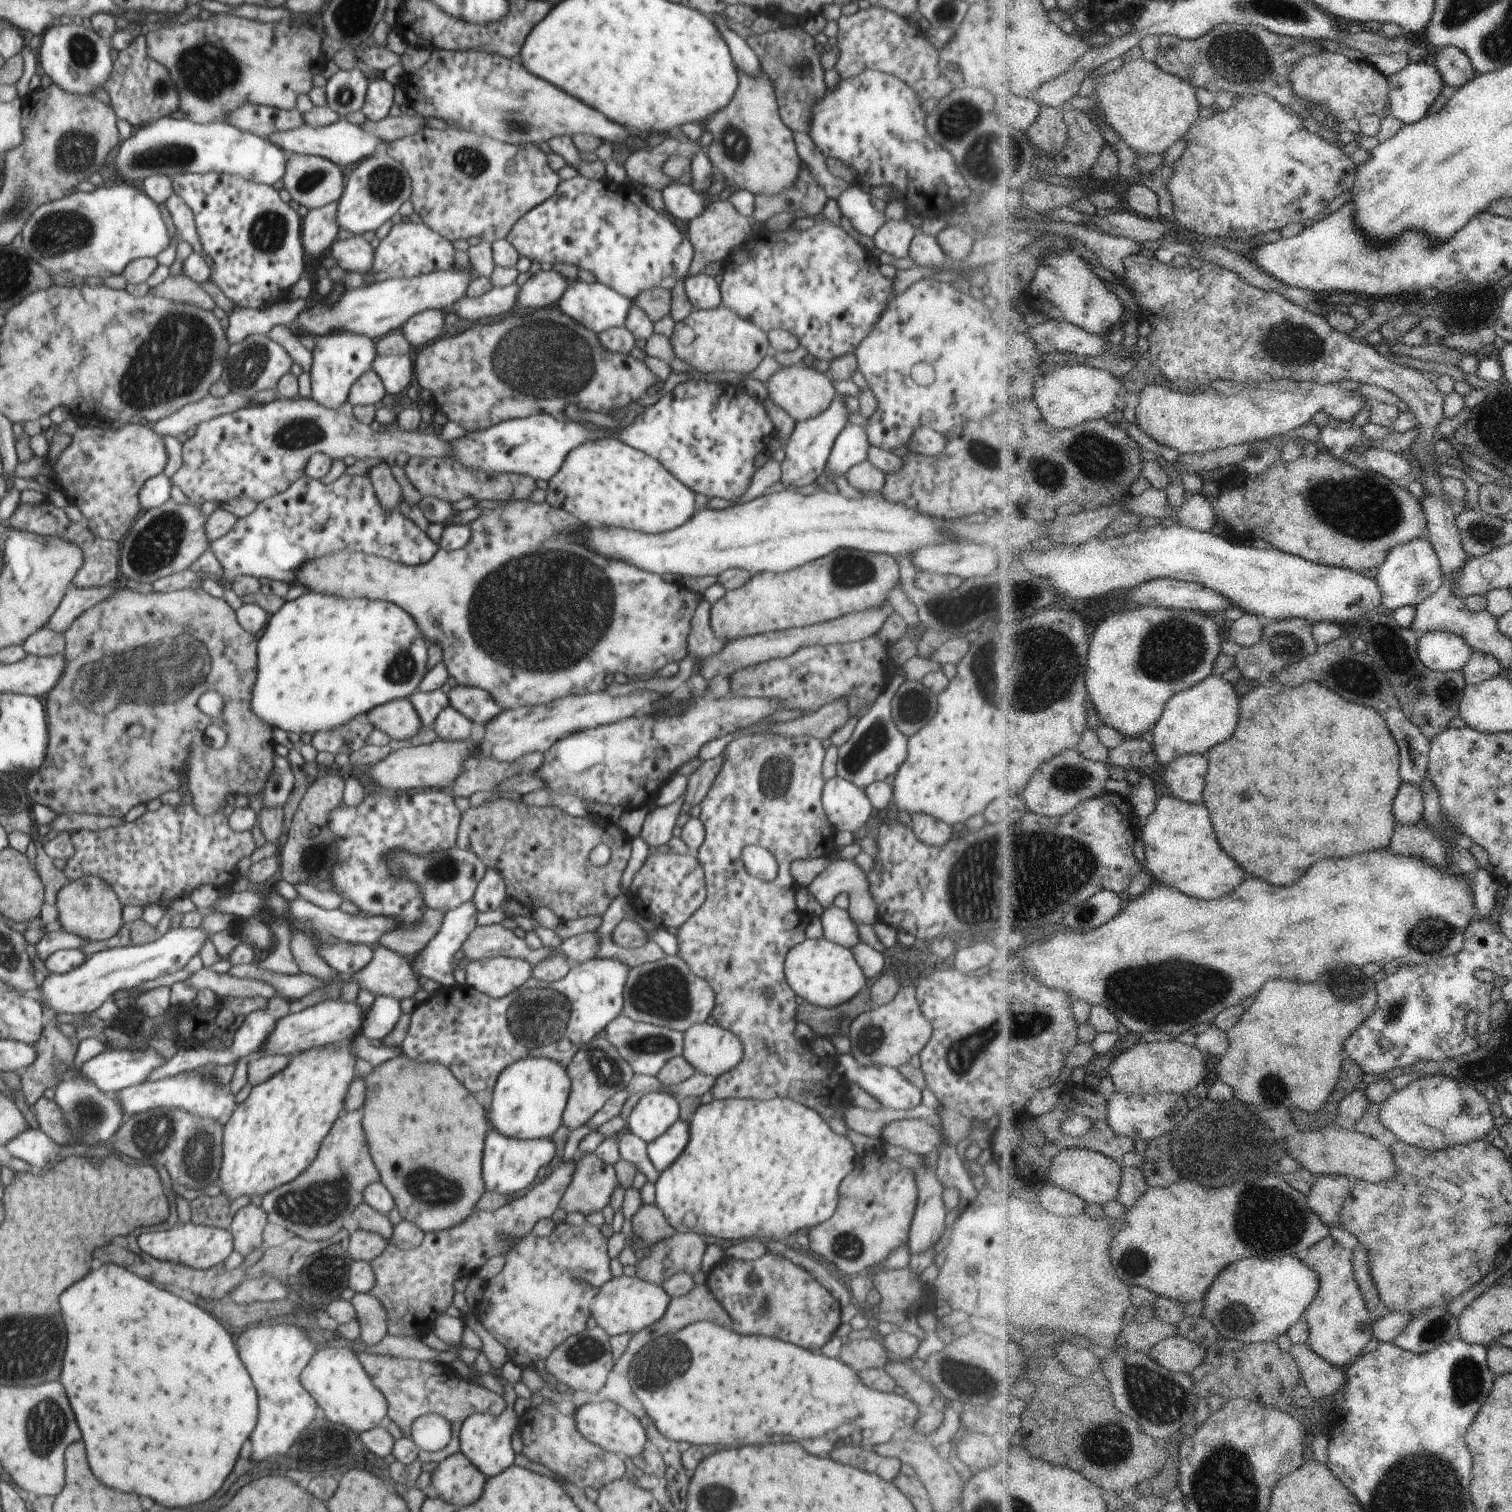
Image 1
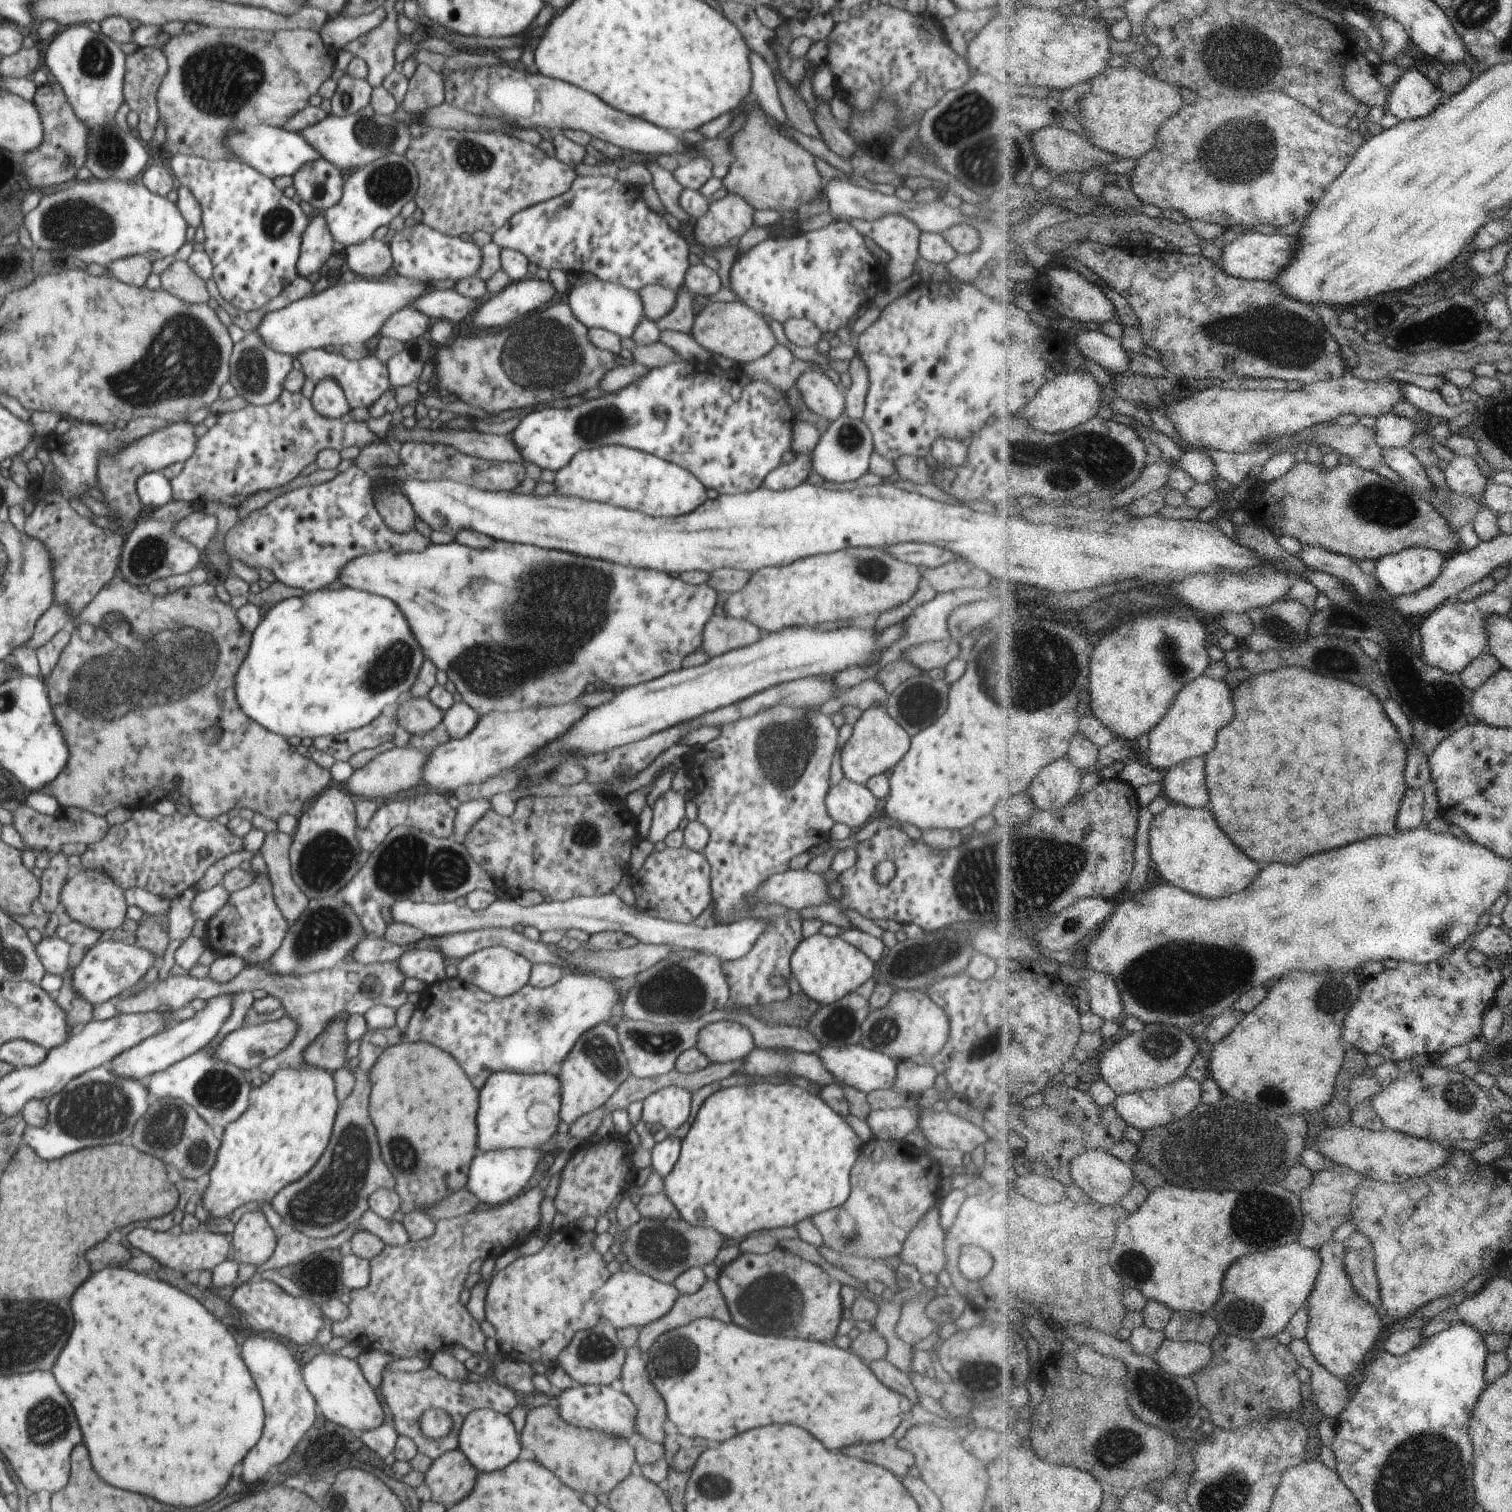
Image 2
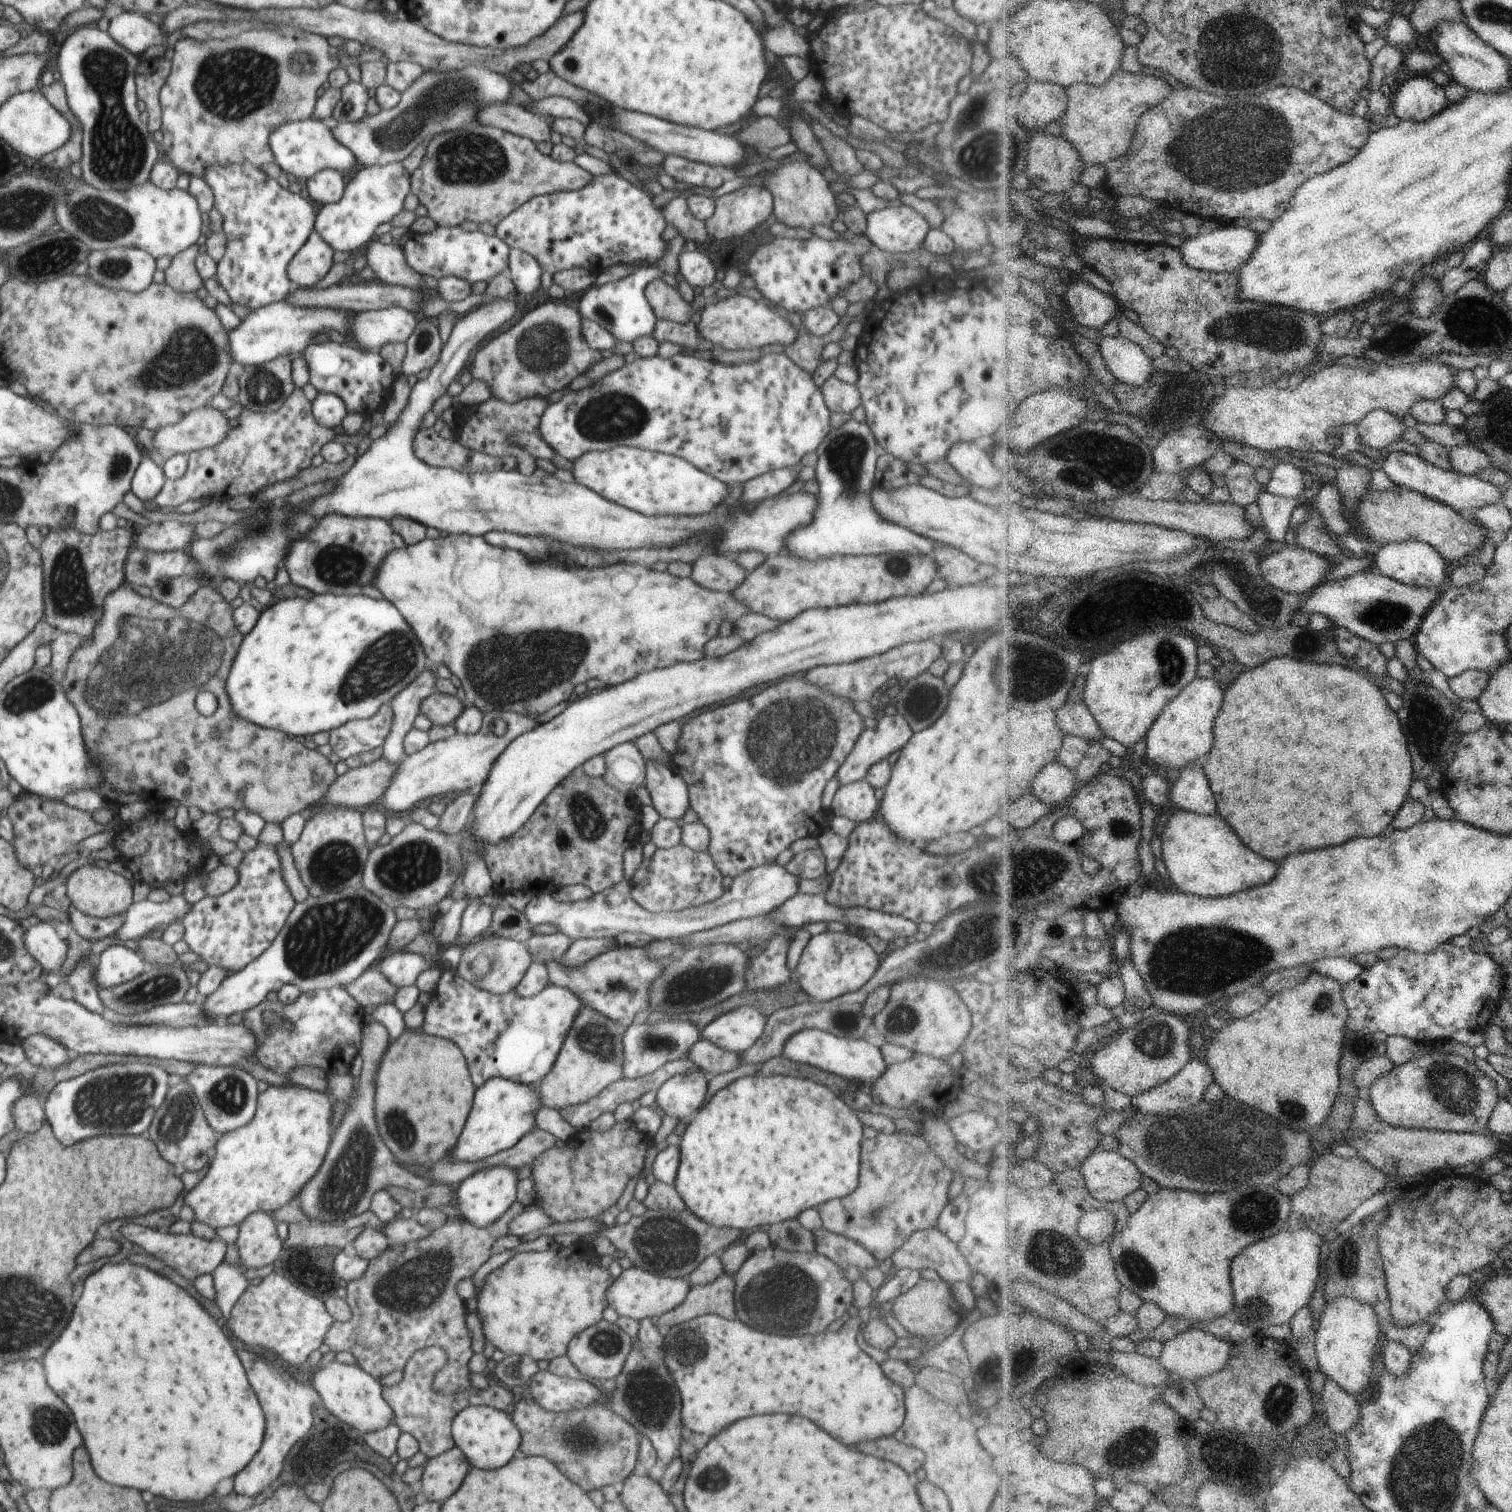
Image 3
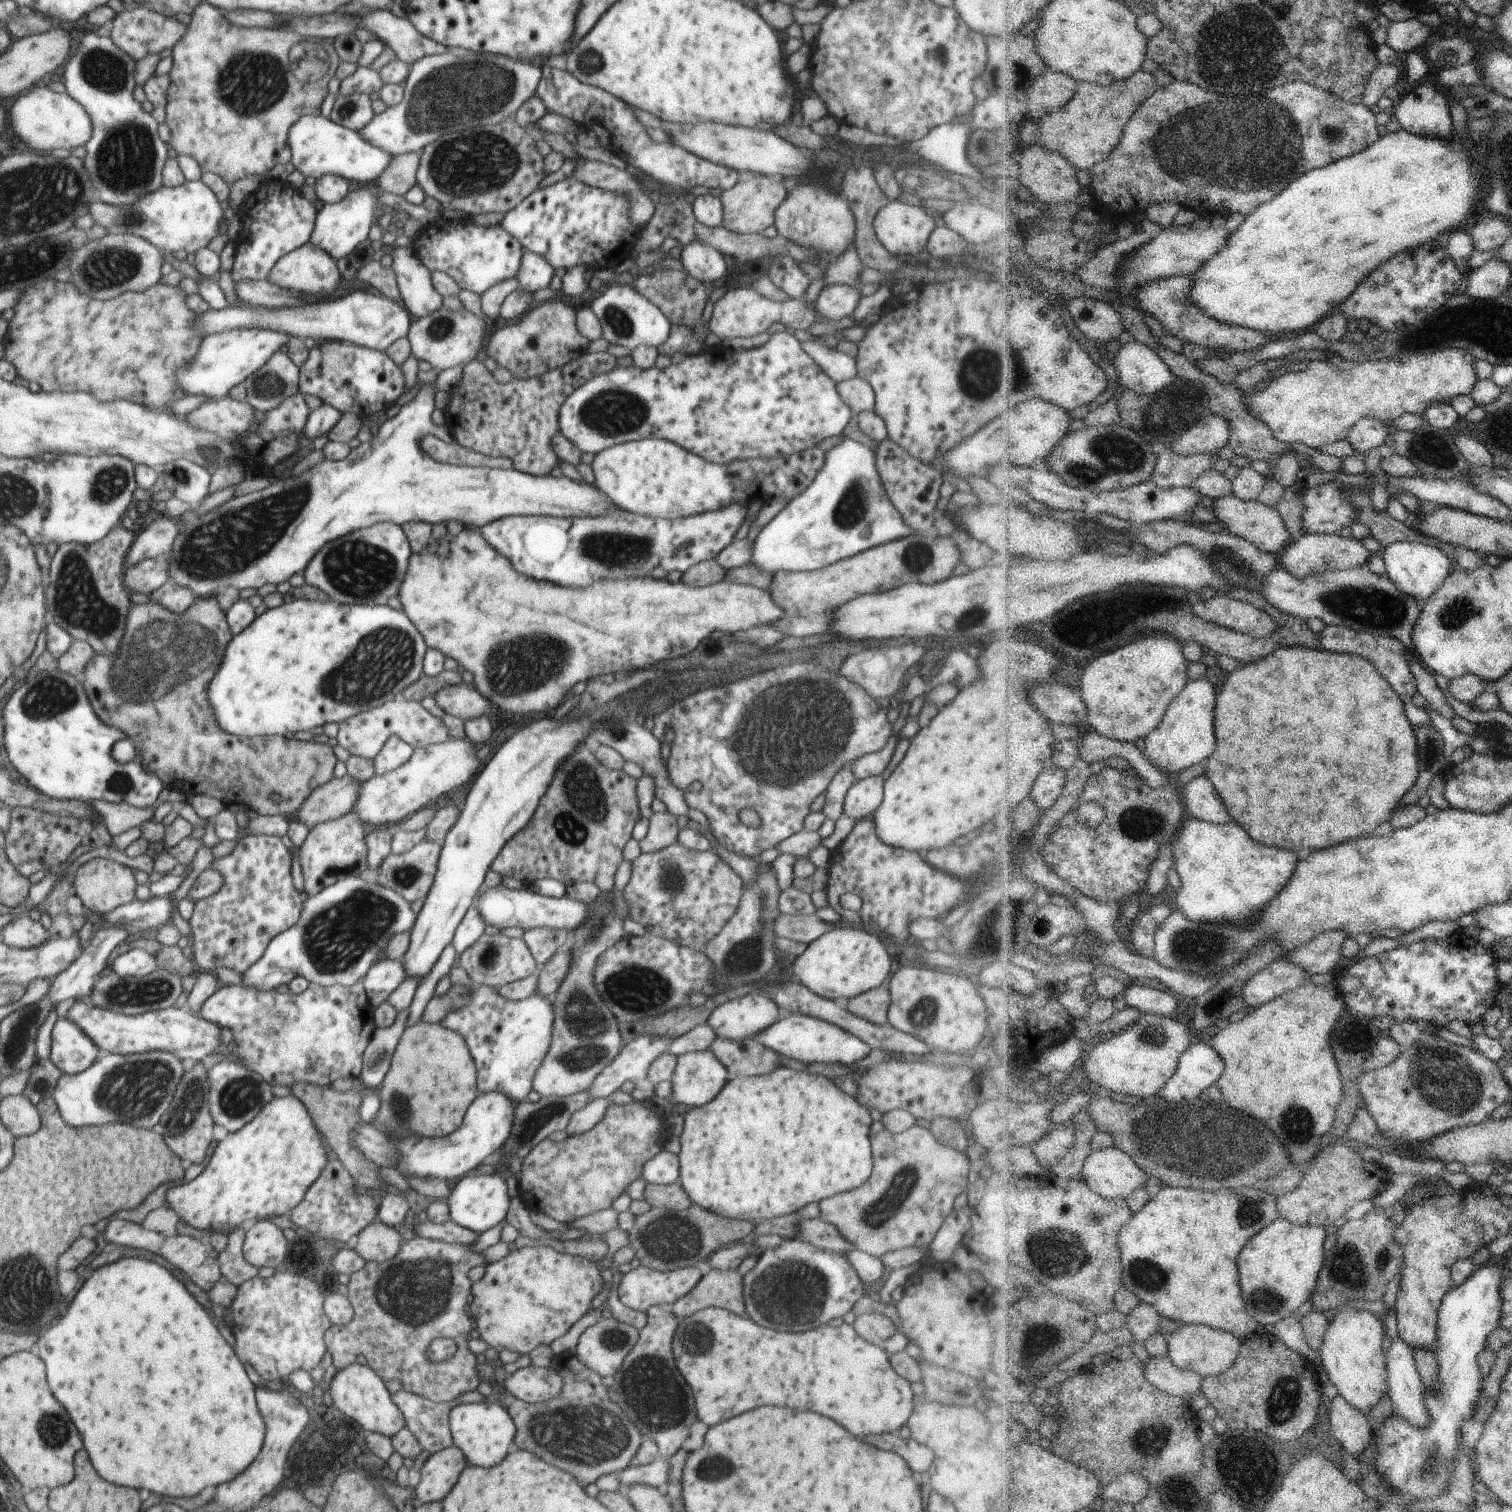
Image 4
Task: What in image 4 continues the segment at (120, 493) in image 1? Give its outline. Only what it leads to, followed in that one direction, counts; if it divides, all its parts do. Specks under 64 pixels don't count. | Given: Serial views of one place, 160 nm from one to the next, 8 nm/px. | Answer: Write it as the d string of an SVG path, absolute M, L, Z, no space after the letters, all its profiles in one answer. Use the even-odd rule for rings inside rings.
M228 395L210 399L185 416L185 421L196 427L216 434L221 439L236 440L249 433L253 406L247 401L237 401Z

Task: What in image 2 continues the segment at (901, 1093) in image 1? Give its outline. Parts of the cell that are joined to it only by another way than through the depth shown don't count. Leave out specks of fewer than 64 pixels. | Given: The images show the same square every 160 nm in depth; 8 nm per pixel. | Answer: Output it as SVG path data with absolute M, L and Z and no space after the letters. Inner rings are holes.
M854 1045L845 1047L825 1046L820 1052L816 1052L824 1066L835 1076L836 1084L840 1086L852 1086L858 1090L872 1092L892 1088L897 1079L897 1063L893 1058L879 1050L866 1048L864 1045Z

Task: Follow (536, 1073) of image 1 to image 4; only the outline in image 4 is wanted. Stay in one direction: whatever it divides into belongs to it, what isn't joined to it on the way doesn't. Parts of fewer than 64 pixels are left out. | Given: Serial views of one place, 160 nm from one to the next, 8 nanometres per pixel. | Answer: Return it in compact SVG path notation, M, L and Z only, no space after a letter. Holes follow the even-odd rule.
M500 1091L479 1093L468 1107L460 1128L448 1136L424 1137L424 1140L418 1135L404 1139L388 1137L401 1152L401 1163L394 1168L405 1178L436 1177L449 1182L460 1179L497 1154L511 1135L514 1119L515 1102L509 1096Z

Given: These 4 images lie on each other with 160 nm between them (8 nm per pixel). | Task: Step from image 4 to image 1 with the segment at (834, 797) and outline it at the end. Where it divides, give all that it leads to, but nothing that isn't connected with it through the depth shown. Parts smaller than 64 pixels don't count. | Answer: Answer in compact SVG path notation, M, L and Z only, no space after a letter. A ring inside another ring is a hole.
M898 668L894 677L885 690L876 698L872 707L860 717L856 728L849 740L838 748L837 776L852 782L859 788L866 789L870 784L884 781L890 774L896 775L898 768L906 761L906 737L894 723L891 716L891 701L896 690L906 681L901 668Z

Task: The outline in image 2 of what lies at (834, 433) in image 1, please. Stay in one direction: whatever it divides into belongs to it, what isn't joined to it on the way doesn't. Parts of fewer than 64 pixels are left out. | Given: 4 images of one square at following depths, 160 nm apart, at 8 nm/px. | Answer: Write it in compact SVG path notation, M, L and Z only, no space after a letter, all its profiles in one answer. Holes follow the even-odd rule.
M798 453L794 461L776 467L769 472L762 486L773 491L791 489L804 483L812 468L812 453Z

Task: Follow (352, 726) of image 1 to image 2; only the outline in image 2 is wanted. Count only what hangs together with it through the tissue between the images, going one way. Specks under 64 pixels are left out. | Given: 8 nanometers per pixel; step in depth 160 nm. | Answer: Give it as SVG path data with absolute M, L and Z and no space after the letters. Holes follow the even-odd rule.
M398 704L384 707L384 710L367 724L356 730L339 735L328 735L313 739L313 745L320 752L330 754L336 761L349 761L357 752L373 749L391 740L399 724L395 719Z

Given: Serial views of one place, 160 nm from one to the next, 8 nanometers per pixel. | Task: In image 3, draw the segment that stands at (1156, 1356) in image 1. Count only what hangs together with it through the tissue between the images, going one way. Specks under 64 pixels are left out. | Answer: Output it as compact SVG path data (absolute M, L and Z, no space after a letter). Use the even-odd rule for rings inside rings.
M1194 1329L1165 1343L1160 1360L1170 1373L1196 1382L1200 1378L1203 1379L1224 1370L1228 1362L1230 1362L1232 1346L1232 1343L1220 1340L1210 1332Z

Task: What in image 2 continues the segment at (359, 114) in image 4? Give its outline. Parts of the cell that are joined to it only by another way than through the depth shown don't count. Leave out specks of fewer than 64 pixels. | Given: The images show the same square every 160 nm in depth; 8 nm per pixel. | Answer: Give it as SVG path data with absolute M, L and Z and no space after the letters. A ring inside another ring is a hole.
M347 72L337 80L337 87L331 98L331 114L339 117L356 115L371 101L371 84L366 79L350 76Z

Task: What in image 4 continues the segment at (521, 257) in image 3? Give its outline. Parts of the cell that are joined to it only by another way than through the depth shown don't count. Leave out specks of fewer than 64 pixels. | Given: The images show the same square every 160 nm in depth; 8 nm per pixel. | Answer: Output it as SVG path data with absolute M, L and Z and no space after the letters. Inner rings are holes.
M524 250L516 280L519 286L531 293L548 288L555 268L540 254Z

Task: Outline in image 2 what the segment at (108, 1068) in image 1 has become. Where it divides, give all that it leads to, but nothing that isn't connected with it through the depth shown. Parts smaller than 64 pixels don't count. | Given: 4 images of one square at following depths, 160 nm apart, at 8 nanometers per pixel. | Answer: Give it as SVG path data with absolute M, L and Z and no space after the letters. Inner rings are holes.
M226 995L209 999L206 1008L196 1012L194 1018L176 1023L169 1030L162 1030L153 1034L140 1044L121 1052L111 1060L108 1068L117 1077L143 1082L147 1076L166 1070L174 1063L188 1058L200 1049L204 1049L212 1044L221 1024L228 1018L231 1011L231 996Z

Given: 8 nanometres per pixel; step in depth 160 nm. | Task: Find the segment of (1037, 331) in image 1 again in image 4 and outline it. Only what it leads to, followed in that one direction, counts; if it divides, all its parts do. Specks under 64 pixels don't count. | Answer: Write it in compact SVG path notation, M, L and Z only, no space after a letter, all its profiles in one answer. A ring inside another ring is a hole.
M1138 340L1122 346L1114 365L1121 382L1143 395L1156 394L1178 378L1154 348Z

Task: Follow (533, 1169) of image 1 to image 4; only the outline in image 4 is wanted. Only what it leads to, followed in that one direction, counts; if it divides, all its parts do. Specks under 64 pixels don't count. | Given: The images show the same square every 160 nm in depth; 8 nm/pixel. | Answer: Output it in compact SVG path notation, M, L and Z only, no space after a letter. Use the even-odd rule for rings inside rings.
M498 1173L464 1175L453 1186L446 1201L449 1204L449 1219L479 1235L505 1220L510 1208L506 1180Z

